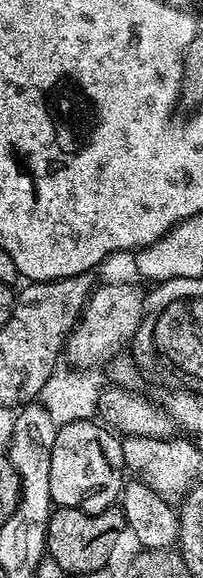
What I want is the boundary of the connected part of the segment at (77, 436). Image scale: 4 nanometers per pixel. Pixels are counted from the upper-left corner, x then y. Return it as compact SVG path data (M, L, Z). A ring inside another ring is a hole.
M92 419L57 428L50 461L50 495L55 506L77 508L86 514L104 513L119 500L125 483L123 447L117 434Z

